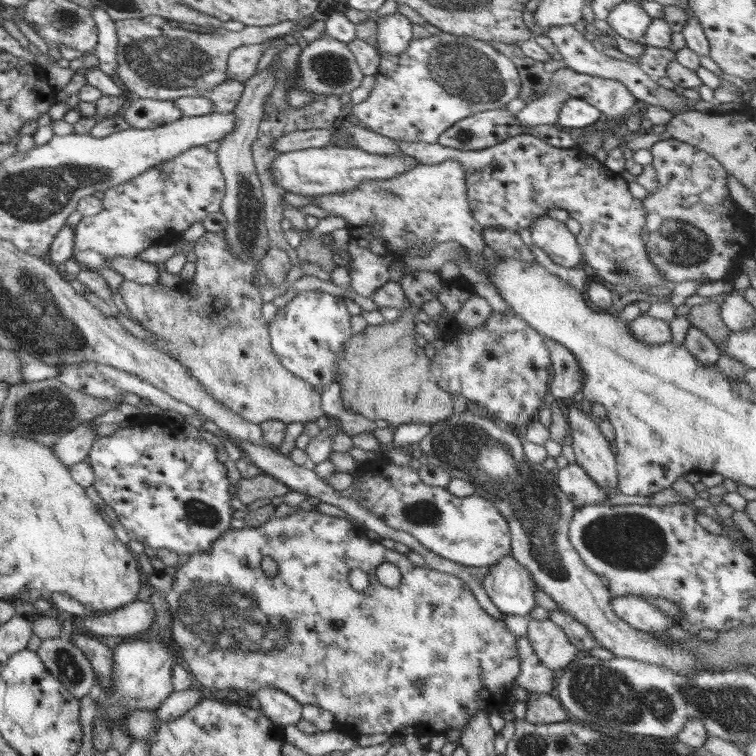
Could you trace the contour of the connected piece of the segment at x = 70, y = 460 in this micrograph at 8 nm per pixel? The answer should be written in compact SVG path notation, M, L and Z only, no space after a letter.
M91 422L82 423L62 435L53 447L60 461L69 467L84 461L89 456L94 440L97 440L96 426L94 427Z

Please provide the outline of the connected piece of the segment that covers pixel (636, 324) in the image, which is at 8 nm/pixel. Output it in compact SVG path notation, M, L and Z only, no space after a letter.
M641 314L636 319L628 322L628 326L630 326L630 334L632 334L638 342L648 344L648 346L666 344L666 342L671 342L672 340L670 324L646 314Z

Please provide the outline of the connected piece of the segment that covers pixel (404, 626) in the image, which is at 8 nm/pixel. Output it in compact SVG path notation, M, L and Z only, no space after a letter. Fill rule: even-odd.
M293 510L285 518L272 517L260 527L245 527L228 529L222 533L209 550L202 553L195 553L186 558L186 563L173 569L174 581L170 589L166 591L166 602L172 608L172 638L178 646L178 659L184 668L194 676L202 686L210 688L212 692L229 688L230 690L245 690L255 694L256 690L262 688L278 688L286 694L290 694L296 702L312 704L322 710L328 710L335 718L338 728L348 737L358 739L360 736L372 736L372 734L388 734L405 737L407 734L420 736L438 735L450 729L458 728L463 730L470 722L470 717L476 713L500 711L502 706L507 704L511 689L515 686L516 677L520 675L520 658L516 636L510 632L504 622L491 618L482 606L478 604L468 585L454 576L438 572L428 565L416 566L406 555L384 548L379 541L371 541L364 530L353 526L348 520L338 516L327 516L315 510ZM265 556L273 557L279 566L278 574L274 577L267 576L260 563ZM391 563L400 570L402 580L394 588L386 588L376 580L376 568L380 564ZM353 569L362 570L370 583L366 590L352 589L348 583L348 574ZM420 680L422 686L414 688L412 682Z

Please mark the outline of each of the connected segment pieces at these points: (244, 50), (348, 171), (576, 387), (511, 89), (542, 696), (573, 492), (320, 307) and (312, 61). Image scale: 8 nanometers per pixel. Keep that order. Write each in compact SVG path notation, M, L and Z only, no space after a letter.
M268 43L240 46L230 52L227 61L227 80L231 79L245 85L254 76L258 60L268 48Z
M351 145L326 148L298 150L282 153L272 162L272 177L286 192L302 194L309 197L324 196L324 194L342 194L352 192L366 180L390 180L402 172L408 172L418 162L414 157L404 155L369 154Z
M544 338L544 344L548 347L552 370L554 370L554 376L549 385L550 394L566 402L574 401L583 389L578 362L566 346L554 339Z
M445 31L430 38L414 39L402 55L382 56L378 72L373 76L373 88L368 97L348 107L346 114L353 115L354 121L368 130L394 142L402 140L435 144L450 126L462 118L480 111L506 108L511 100L518 98L521 88L518 70L505 55L487 42L474 37L446 34Z
M529 691L529 694L524 721L530 722L530 724L550 724L569 720L568 712L550 693Z
M568 463L566 467L557 469L555 473L558 487L575 508L594 505L611 497L586 475L584 468L580 468L576 463Z
M301 291L293 297L286 306L278 308L272 320L269 333L271 347L282 366L286 367L292 374L302 378L314 386L318 392L322 392L324 386L334 382L334 367L342 353L344 343L352 337L350 328L351 315L346 308L342 297L333 296L326 292Z
M326 32L319 40L309 43L300 53L299 80L292 90L288 92L288 103L294 107L308 105L308 101L318 95L328 97L341 96L343 92L351 92L358 88L364 76L355 60L354 55L347 48L347 44L334 40Z

